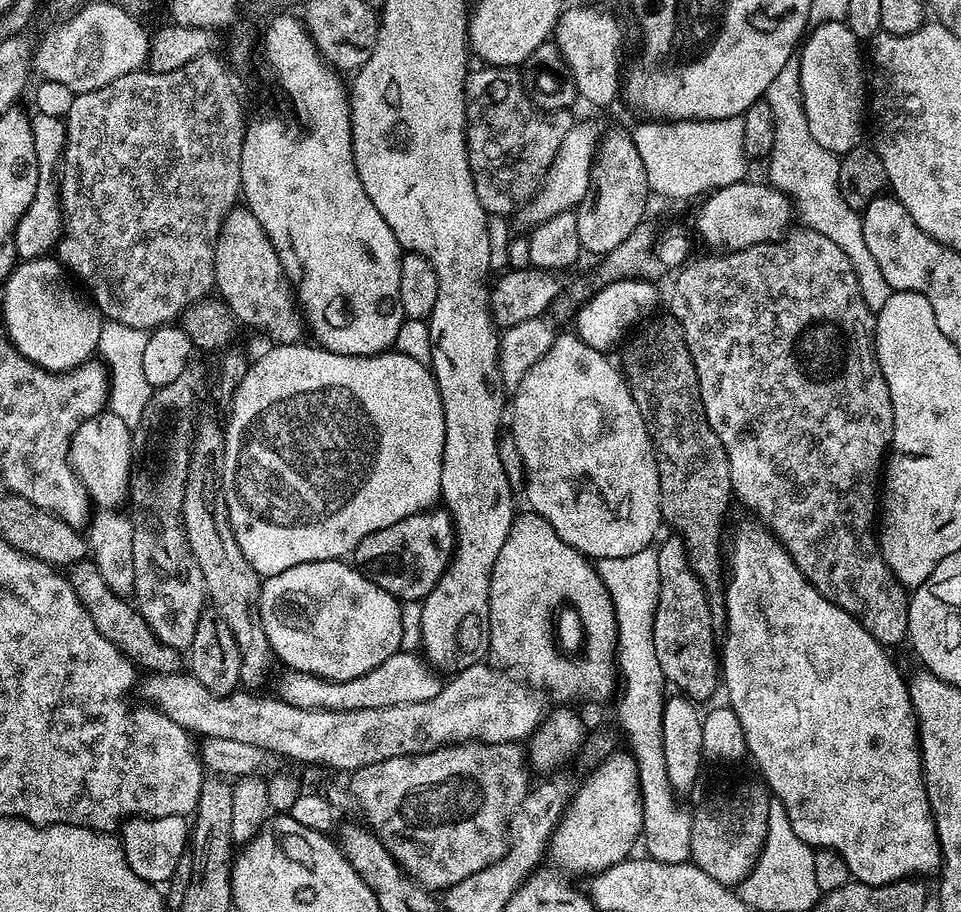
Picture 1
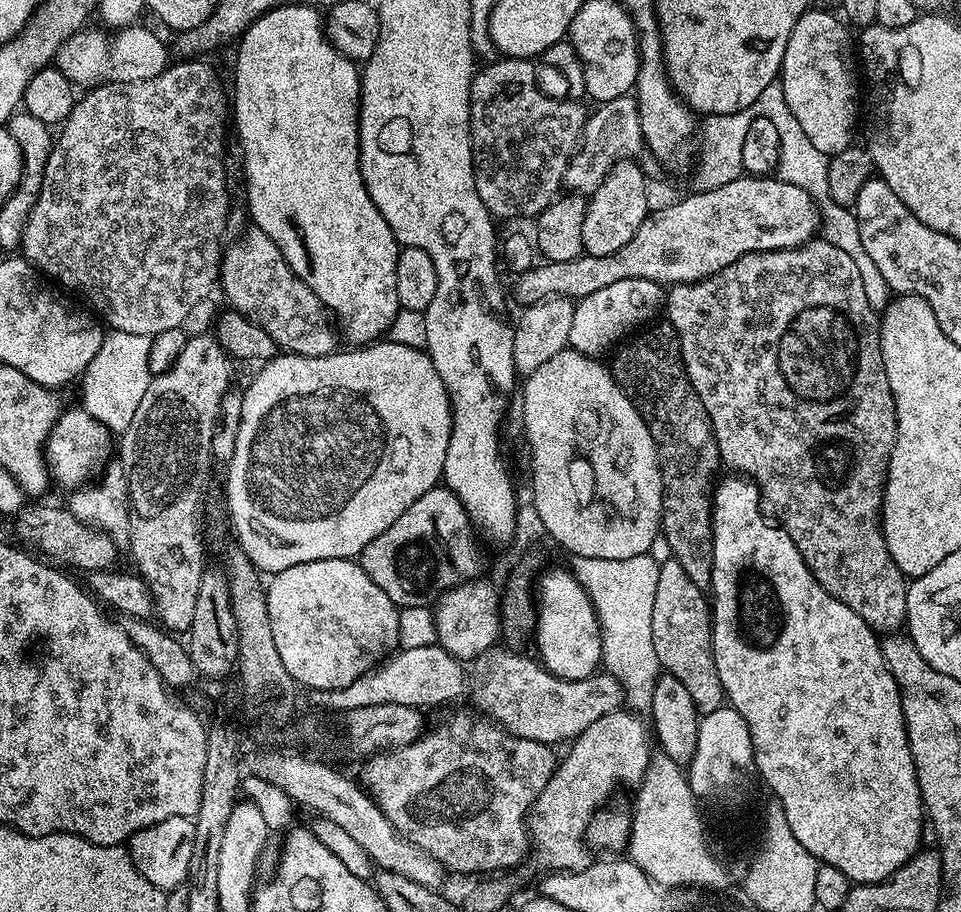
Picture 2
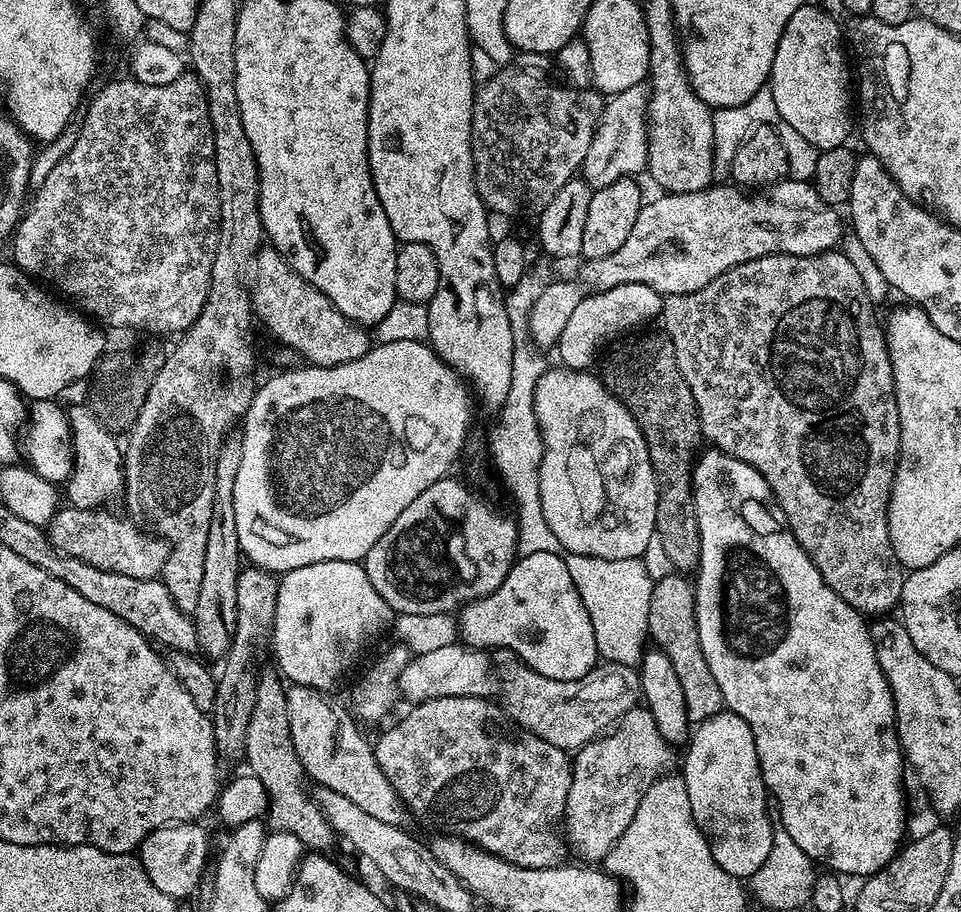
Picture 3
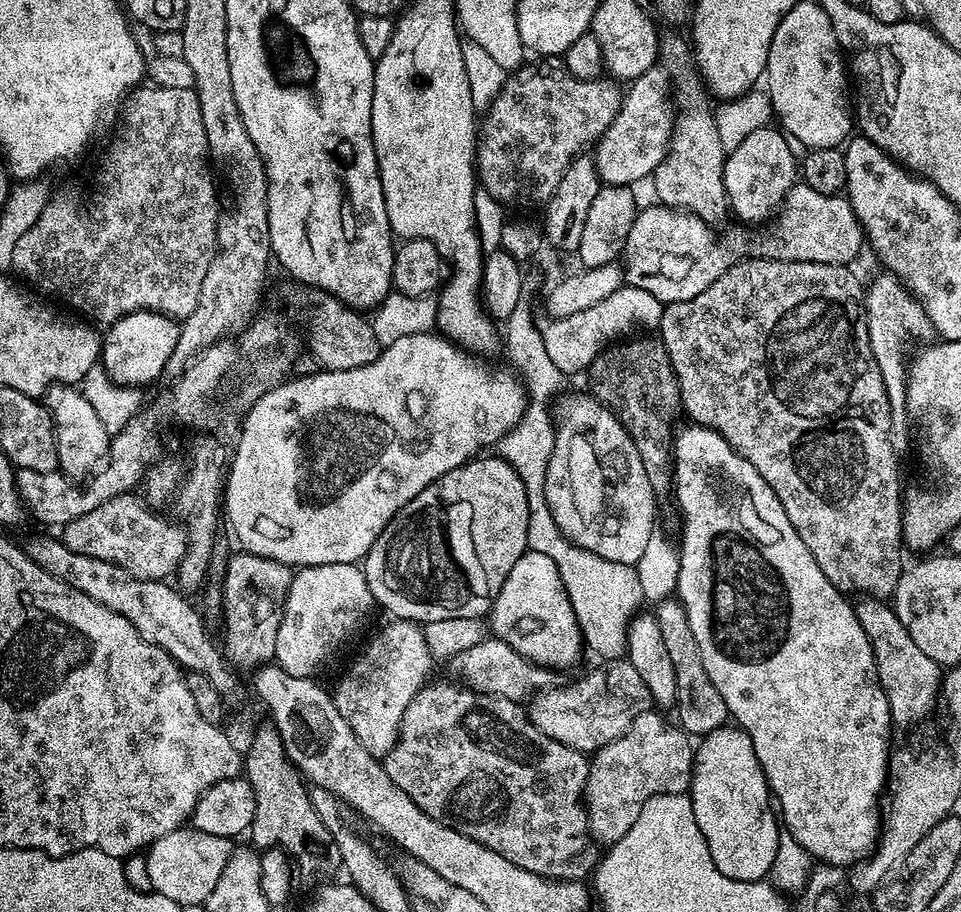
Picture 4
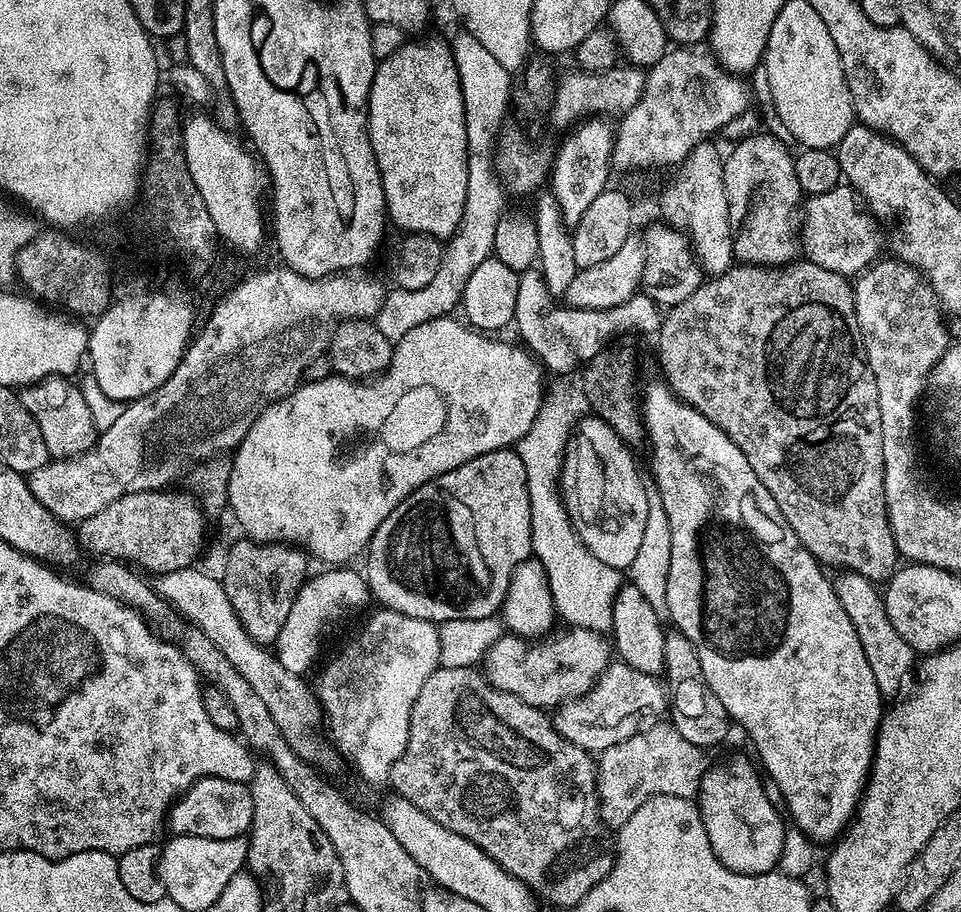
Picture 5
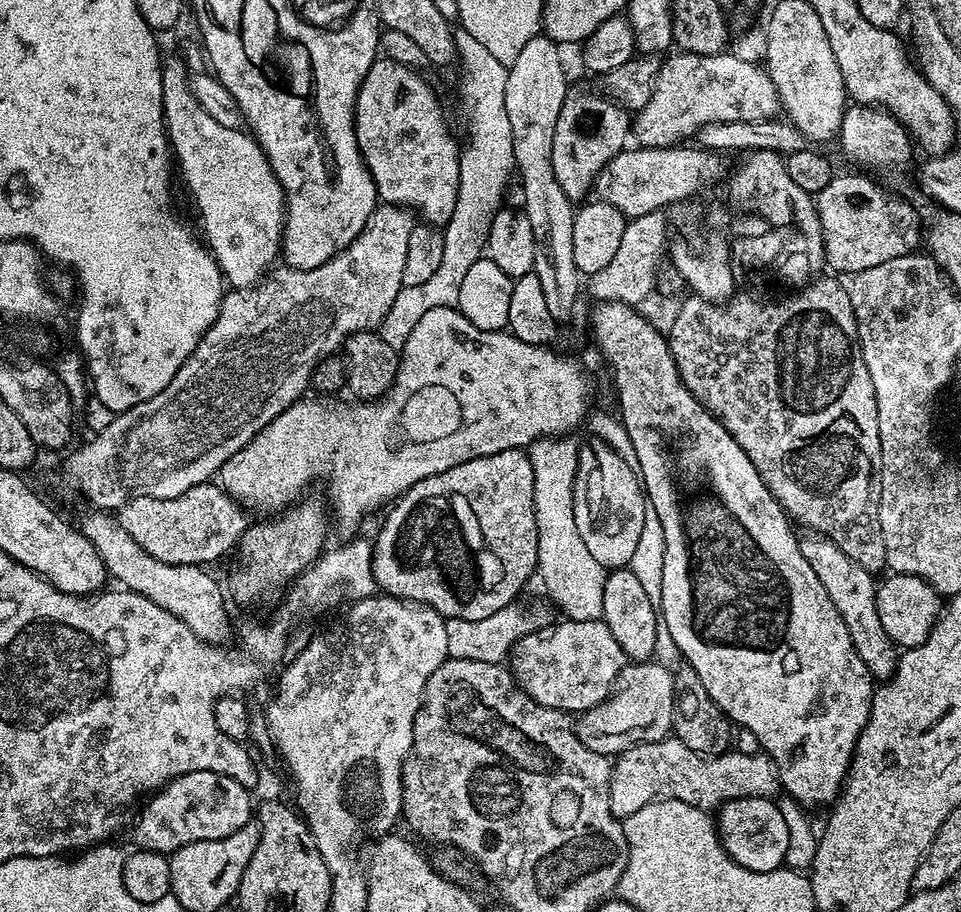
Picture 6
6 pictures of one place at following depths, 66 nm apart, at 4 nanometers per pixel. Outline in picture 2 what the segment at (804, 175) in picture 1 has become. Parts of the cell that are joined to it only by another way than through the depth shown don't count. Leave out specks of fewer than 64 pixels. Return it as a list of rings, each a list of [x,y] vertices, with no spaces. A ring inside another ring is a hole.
[[[777,80],[774,83],[766,86],[765,90],[762,90],[761,94],[758,94],[758,98],[755,99],[755,102],[746,108],[747,112],[752,112],[752,117],[756,118],[762,116],[764,118],[769,118],[770,122],[774,123],[774,126],[777,127],[778,131],[778,166],[775,170],[775,176],[778,180],[789,182],[792,186],[799,186],[802,189],[806,190],[817,203],[820,203],[821,209],[821,231],[822,238],[826,241],[830,241],[832,244],[838,246],[839,249],[846,252],[850,255],[850,258],[854,261],[854,266],[858,269],[858,274],[861,275],[862,286],[865,289],[866,299],[869,300],[869,305],[871,309],[876,310],[877,312],[882,312],[892,300],[892,291],[889,284],[886,282],[886,278],[879,273],[878,266],[875,265],[874,261],[871,260],[870,254],[863,249],[862,238],[858,232],[857,218],[855,213],[845,205],[836,204],[832,201],[829,201],[829,157],[825,155],[824,152],[817,149],[815,145],[811,144],[810,138],[803,133],[802,126],[798,123],[798,118],[794,117],[794,114],[791,113],[790,108],[786,104],[786,98],[782,92],[781,84]]]

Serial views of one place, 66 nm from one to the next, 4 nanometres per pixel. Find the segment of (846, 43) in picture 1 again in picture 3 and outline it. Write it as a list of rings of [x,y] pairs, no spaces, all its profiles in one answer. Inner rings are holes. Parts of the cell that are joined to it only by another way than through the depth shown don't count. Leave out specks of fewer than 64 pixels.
[[[805,2],[798,10],[794,10],[790,22],[786,22],[786,30],[782,30],[782,38],[778,38],[778,50],[774,50],[770,87],[781,121],[798,130],[803,138],[819,150],[841,147],[852,128],[854,132],[854,96],[848,93],[848,64],[844,61],[844,48],[846,52],[841,25],[840,28],[836,25],[830,13],[815,8],[812,2]]]

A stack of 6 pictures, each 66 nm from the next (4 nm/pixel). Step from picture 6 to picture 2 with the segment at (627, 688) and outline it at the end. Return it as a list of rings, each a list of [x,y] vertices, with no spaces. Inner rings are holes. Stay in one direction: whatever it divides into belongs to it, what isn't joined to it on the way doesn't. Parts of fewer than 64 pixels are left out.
[[[490,647],[471,661],[470,696],[472,692],[477,713],[518,738],[530,738],[549,746],[563,745],[624,704],[623,686],[606,670],[585,680],[563,680],[539,668],[530,657],[500,647]]]

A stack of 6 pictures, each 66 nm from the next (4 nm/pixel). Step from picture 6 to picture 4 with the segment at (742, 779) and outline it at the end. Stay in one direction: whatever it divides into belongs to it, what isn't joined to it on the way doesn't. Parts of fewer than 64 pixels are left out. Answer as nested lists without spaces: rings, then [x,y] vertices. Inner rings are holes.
[[[656,710],[638,714],[628,731],[591,753],[584,787],[584,807],[588,810],[588,830],[601,845],[616,844],[618,838],[638,822],[638,814],[642,814],[642,806],[646,806],[650,798],[664,792],[684,794],[689,791],[693,741],[683,728],[675,723],[667,724],[659,714]]]

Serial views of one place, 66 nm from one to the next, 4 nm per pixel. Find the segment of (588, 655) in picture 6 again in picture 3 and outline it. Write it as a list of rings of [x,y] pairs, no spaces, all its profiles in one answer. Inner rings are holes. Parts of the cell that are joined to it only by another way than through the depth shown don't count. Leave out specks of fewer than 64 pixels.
[[[457,642],[438,650],[430,650],[430,654],[413,655],[402,670],[398,692],[403,699],[404,696],[408,699],[409,705],[421,704],[430,698],[492,698],[498,692],[498,672],[493,657],[487,651],[469,648]]]

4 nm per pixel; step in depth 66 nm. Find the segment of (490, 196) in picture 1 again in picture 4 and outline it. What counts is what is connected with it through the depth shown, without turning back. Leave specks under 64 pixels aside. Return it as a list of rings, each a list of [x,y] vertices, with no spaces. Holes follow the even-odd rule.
[[[558,56],[535,62],[525,63],[507,77],[478,124],[478,184],[503,206],[546,205],[572,160],[604,135],[624,101],[625,89],[615,79],[574,78]]]

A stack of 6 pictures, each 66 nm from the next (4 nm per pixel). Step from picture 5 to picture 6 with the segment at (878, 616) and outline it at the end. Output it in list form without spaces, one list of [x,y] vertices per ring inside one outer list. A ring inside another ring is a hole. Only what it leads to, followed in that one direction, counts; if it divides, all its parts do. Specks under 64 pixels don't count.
[[[804,534],[799,537],[802,558],[810,562],[810,570],[818,574],[818,582],[822,582],[822,590],[830,594],[830,602],[834,602],[834,610],[842,614],[842,622],[846,622],[846,630],[850,630],[850,642],[854,642],[854,650],[858,650],[858,658],[866,662],[866,670],[873,681],[889,680],[896,672],[898,649],[886,634],[882,622],[878,619],[876,606],[877,577],[868,572],[854,558],[842,554],[834,542],[819,534]]]

